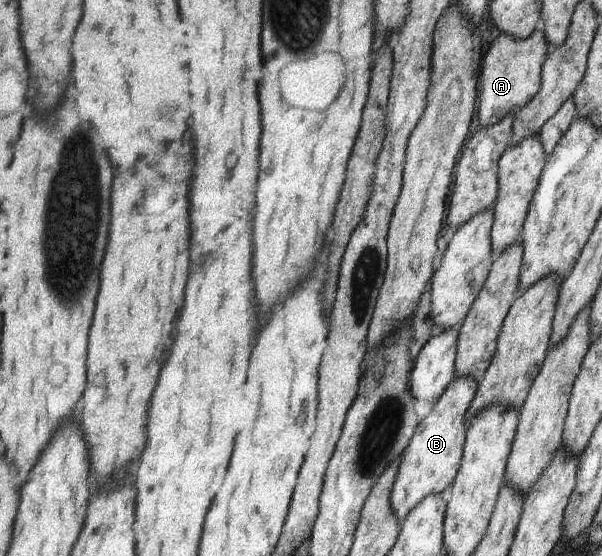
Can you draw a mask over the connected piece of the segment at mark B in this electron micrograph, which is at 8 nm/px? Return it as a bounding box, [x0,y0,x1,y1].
[390,378,477,522]

